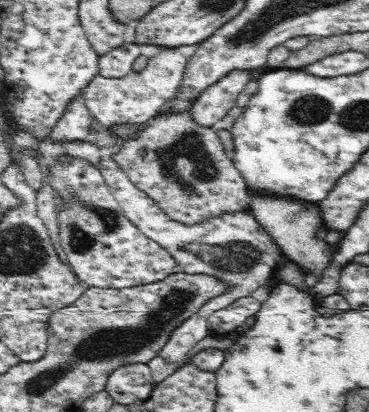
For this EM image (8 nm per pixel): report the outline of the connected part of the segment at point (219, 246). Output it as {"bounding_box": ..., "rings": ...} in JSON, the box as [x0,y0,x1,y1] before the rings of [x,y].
{"bounding_box":[100,158,286,365],"rings":[[[113,158],[101,160],[100,163],[100,172],[103,174],[107,187],[118,201],[121,211],[133,225],[165,248],[171,254],[172,259],[175,259],[181,271],[187,272],[188,275],[217,276],[227,287],[225,293],[207,301],[198,313],[172,331],[171,337],[168,338],[158,356],[167,364],[174,365],[183,362],[193,346],[201,339],[208,337],[210,332],[207,329],[206,320],[213,313],[251,295],[256,289],[268,288],[271,293],[281,282],[286,282],[279,275],[278,269],[280,262],[284,264],[281,248],[251,213],[223,213],[191,225],[183,224],[167,217],[156,201],[137,189],[122,170],[122,166]]]}

